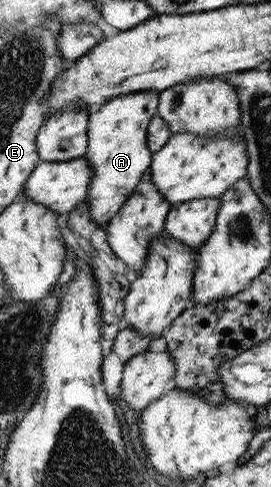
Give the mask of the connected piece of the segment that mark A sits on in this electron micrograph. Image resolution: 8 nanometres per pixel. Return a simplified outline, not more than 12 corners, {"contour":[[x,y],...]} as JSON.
{"contour":[[161,93],[93,112],[86,204],[108,228],[152,169]]}

